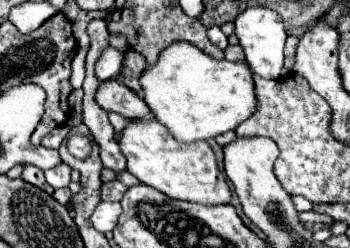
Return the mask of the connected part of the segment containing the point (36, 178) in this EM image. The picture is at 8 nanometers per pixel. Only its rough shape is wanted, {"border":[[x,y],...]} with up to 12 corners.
{"border":[[36,166],[22,170],[22,180],[46,190],[54,196],[54,188],[48,186],[44,172]]}

